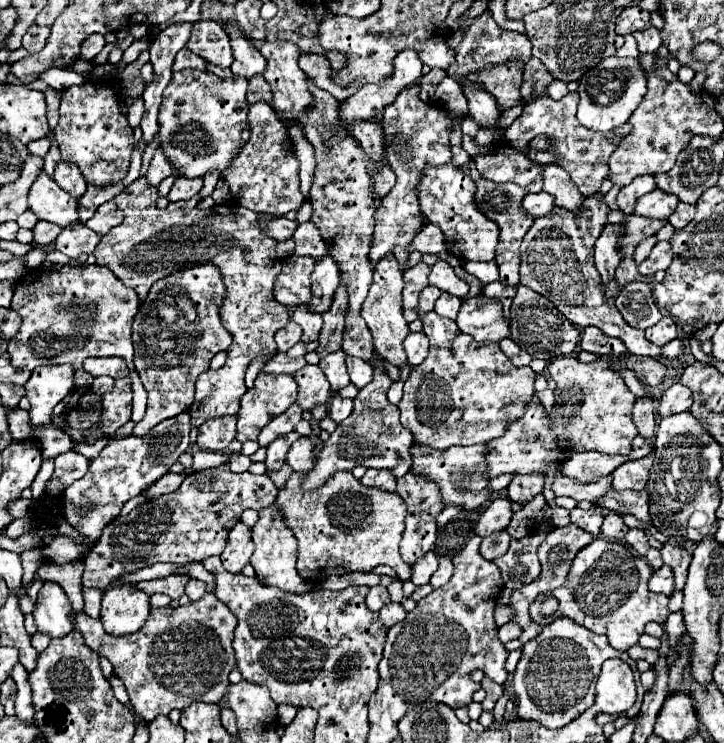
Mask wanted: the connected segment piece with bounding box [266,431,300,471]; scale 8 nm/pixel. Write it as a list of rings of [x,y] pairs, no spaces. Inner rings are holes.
[[[296,431],[284,435],[284,437],[276,437],[270,447],[268,447],[268,457],[266,457],[266,469],[268,471],[274,471],[274,469],[280,469],[280,465],[284,465],[284,457],[290,449],[290,445],[298,439],[300,435]]]

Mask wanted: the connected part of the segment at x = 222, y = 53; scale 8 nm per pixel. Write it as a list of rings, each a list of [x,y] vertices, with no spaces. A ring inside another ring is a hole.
[[[216,21],[194,23],[186,49],[190,49],[194,55],[198,55],[204,61],[210,61],[214,65],[220,65],[220,67],[232,65],[232,51],[230,51],[228,35],[226,35],[224,27]]]

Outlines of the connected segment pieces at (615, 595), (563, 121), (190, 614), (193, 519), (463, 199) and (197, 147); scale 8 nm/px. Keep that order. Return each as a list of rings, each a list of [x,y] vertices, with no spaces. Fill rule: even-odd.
[[[594,539],[574,557],[566,583],[552,591],[560,603],[552,617],[568,617],[594,633],[604,633],[614,649],[628,651],[638,643],[646,623],[664,623],[670,615],[670,595],[650,593],[648,589],[652,571],[654,569],[642,557],[636,557],[626,545],[608,539]]]
[[[568,93],[560,101],[554,101],[554,99],[548,99],[546,95],[542,95],[536,101],[530,101],[528,105],[524,105],[522,115],[506,129],[504,137],[508,139],[508,143],[514,149],[528,153],[528,157],[540,165],[550,165],[556,161],[562,169],[566,169],[570,179],[578,185],[580,193],[584,197],[590,197],[600,191],[600,185],[602,185],[604,177],[608,175],[608,159],[610,159],[612,151],[620,145],[620,141],[630,133],[630,123],[616,127],[608,133],[590,131],[590,129],[582,127],[576,119],[576,101],[578,101],[578,93]],[[540,133],[548,135],[554,141],[554,147],[550,151],[528,149],[530,141]]]
[[[206,593],[202,599],[190,601],[188,605],[152,607],[142,629],[124,637],[112,637],[104,631],[100,619],[92,619],[84,611],[72,611],[72,621],[74,629],[78,629],[84,635],[86,645],[112,663],[114,675],[122,679],[130,695],[130,705],[134,713],[144,723],[150,723],[156,715],[168,715],[172,709],[184,709],[194,701],[220,703],[224,699],[224,693],[228,693],[228,673],[236,667],[236,657],[232,649],[236,617],[222,601],[218,601],[214,593]]]
[[[228,465],[186,475],[180,489],[152,499],[104,527],[100,541],[84,559],[82,585],[106,589],[120,577],[154,563],[192,563],[222,555],[228,531],[240,521],[244,509],[262,509],[276,499],[278,487],[268,475],[232,473]]]
[[[454,163],[444,165],[426,165],[422,169],[422,179],[416,187],[416,195],[420,201],[422,213],[430,219],[430,223],[438,225],[446,237],[446,249],[458,259],[466,261],[492,261],[494,249],[498,243],[498,225],[484,217],[474,201],[476,185],[474,181],[462,173]]]
[[[184,69],[172,75],[172,81],[164,89],[158,123],[160,149],[178,175],[196,179],[212,171],[222,175],[230,167],[232,159],[250,139],[246,89],[248,79],[236,75],[220,79],[218,75],[200,69]]]

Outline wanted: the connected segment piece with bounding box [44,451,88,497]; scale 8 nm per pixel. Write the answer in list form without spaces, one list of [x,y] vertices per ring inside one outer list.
[[[66,451],[58,455],[54,463],[56,463],[56,469],[52,479],[46,483],[44,497],[60,497],[70,483],[78,481],[88,471],[88,459],[76,451]]]

